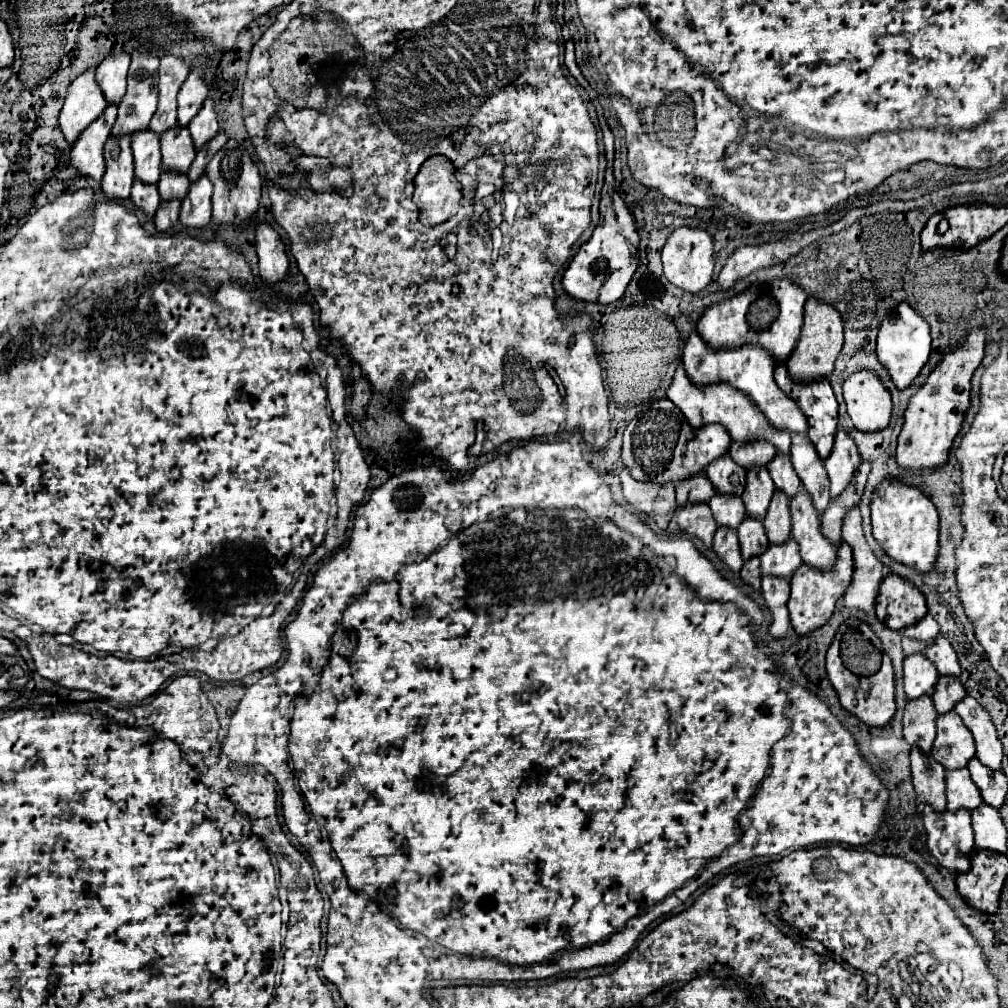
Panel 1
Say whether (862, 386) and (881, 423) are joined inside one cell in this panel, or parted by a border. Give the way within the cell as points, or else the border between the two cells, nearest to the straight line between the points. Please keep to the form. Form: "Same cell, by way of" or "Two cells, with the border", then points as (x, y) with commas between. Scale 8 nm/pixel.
Same cell, by way of (869, 405)

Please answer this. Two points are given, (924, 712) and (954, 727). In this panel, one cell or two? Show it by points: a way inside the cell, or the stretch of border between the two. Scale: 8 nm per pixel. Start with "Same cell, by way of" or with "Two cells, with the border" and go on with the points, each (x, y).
Two cells, with the border (930, 754), (933, 741), (936, 737), (936, 720), (938, 714)

